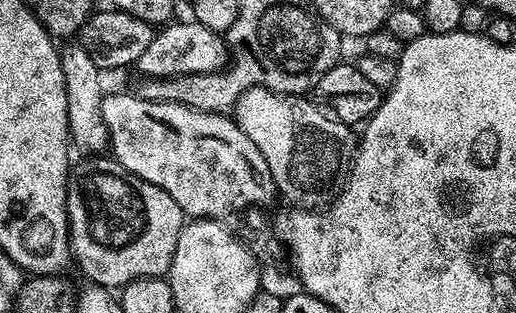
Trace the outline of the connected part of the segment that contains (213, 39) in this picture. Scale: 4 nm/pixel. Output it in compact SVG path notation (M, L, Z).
M175 20L154 34L152 43L136 63L136 69L146 79L165 79L167 77L187 77L193 73L217 73L227 64L228 46L223 34L212 31L199 21Z

